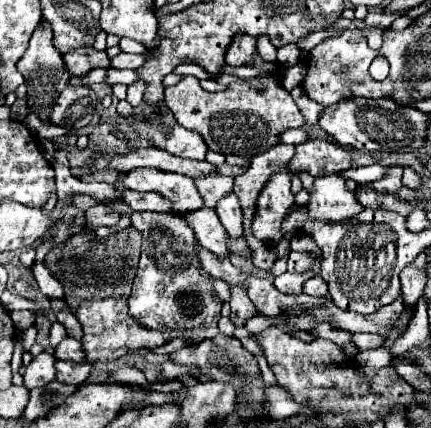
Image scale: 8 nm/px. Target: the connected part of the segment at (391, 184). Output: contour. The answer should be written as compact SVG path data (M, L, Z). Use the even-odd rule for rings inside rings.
M390 167L388 175L386 175L384 179L374 181L372 187L374 187L376 191L380 191L380 193L396 193L396 191L402 187L400 179L402 179L402 167Z

